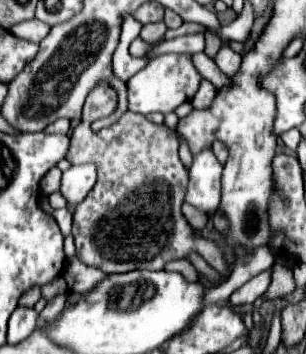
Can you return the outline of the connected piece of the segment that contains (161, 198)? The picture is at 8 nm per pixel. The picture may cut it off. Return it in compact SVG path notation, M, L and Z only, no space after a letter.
M100 81L86 97L82 118L78 127L72 131L72 143L66 159L71 164L94 163L98 171L96 185L88 193L88 197L76 207L74 211L74 243L76 243L76 255L82 263L90 267L98 267L104 273L126 273L134 269L162 269L168 261L174 259L186 259L190 253L198 253L206 259L210 267L214 267L222 277L227 275L226 255L224 247L214 241L200 237L184 219L180 207L184 203L186 185L188 185L188 171L184 169L180 157L178 157L178 135L176 131L168 129L166 125L154 125L144 115L126 111L120 121L116 121L112 127L106 127L98 133L90 129L94 119L110 115L118 105L116 91L106 83Z

